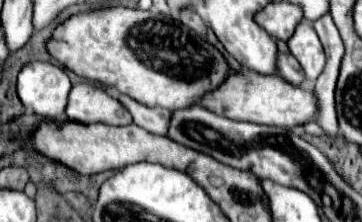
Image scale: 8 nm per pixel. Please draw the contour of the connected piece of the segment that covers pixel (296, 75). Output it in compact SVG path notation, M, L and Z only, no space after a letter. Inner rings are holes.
M278 53L278 75L292 85L302 85L306 79L300 63L292 55L282 55L282 53Z

